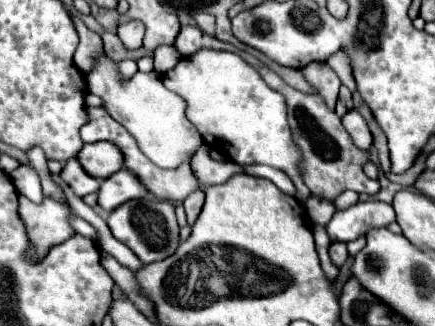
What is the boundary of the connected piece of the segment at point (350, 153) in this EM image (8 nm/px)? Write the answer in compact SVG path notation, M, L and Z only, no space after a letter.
M250 56L248 60L252 66L256 66L256 70L262 74L262 78L266 80L270 88L276 88L278 92L286 96L288 122L290 122L296 144L300 144L304 152L304 182L308 184L310 192L316 192L318 196L332 196L332 198L336 198L344 190L356 190L360 194L370 194L370 196L378 194L380 182L368 178L362 170L364 164L370 162L370 152L356 148L352 136L342 126L340 116L326 104L326 100L318 94L310 96L288 86L276 72L272 72L258 58Z

